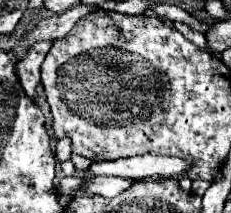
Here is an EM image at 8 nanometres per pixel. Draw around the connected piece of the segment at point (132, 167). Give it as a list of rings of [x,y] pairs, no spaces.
[[[145,154],[145,156],[133,156],[125,160],[113,160],[113,162],[93,162],[85,174],[147,180],[147,178],[171,178],[171,176],[185,174],[187,166],[189,162],[181,158]]]

